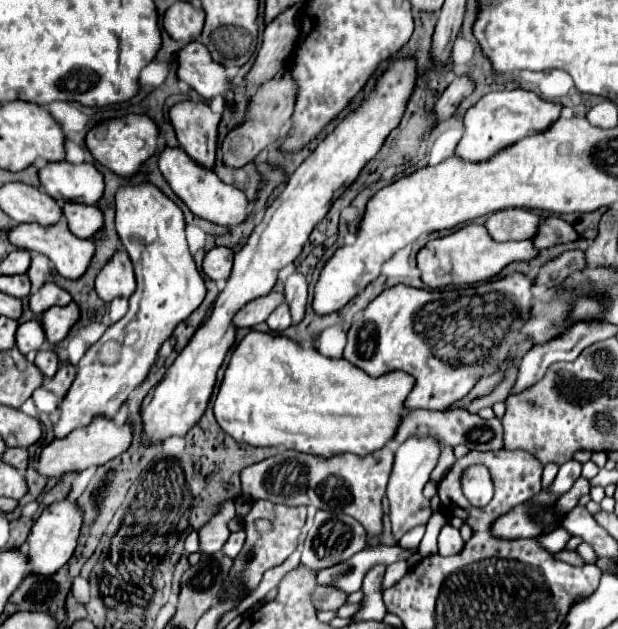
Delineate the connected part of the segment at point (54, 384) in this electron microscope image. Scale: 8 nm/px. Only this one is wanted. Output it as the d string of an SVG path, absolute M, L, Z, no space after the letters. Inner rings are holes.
M61 362L57 374L51 380L47 380L47 388L61 400L69 390L73 378L75 378L75 366L71 362Z

